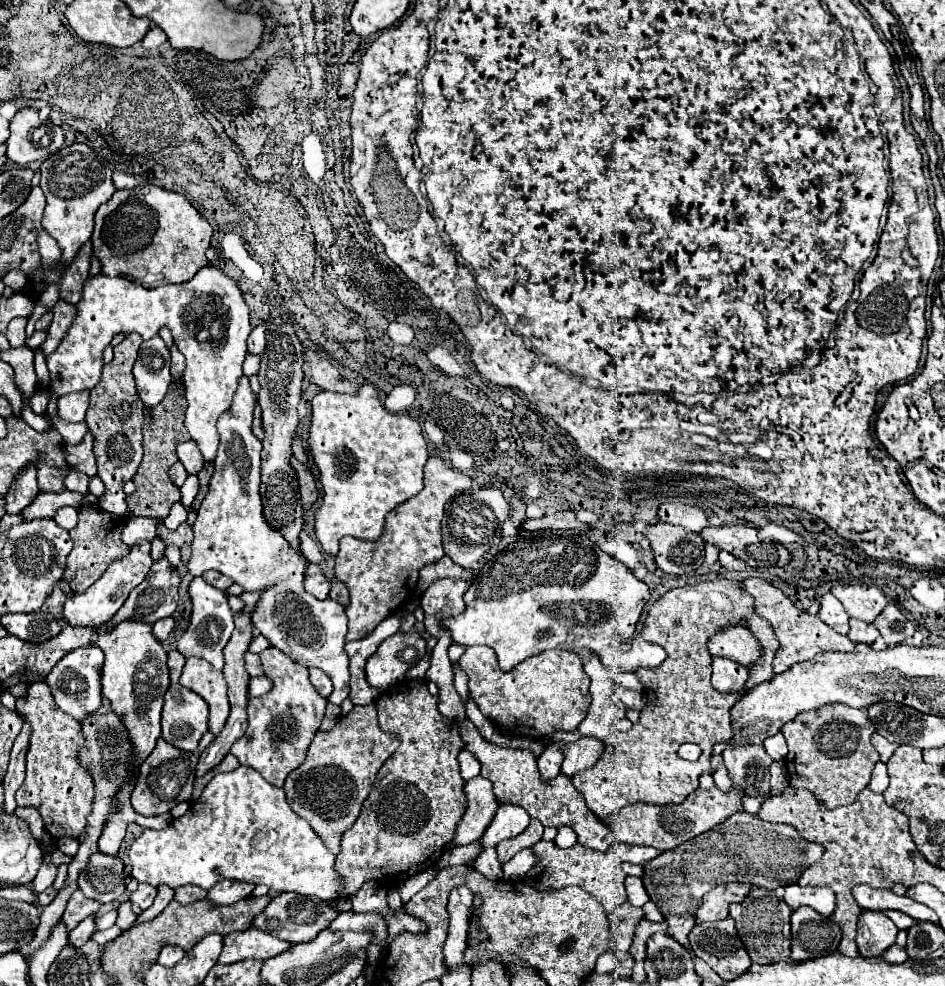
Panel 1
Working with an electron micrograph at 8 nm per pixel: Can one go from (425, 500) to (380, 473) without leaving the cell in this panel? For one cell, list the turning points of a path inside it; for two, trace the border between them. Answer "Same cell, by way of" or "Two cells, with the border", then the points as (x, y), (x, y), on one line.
Two cells, with the border (382, 538), (386, 517), (389, 515), (389, 512), (394, 510), (399, 504), (407, 502), (409, 498), (414, 498), (424, 488), (424, 469), (432, 454)

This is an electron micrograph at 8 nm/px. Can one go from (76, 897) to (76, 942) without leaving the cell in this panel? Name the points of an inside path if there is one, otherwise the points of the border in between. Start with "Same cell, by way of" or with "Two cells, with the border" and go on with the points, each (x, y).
Two cells, with the border (68, 931), (73, 930), (73, 928), (75, 928), (75, 926), (77, 926), (77, 924), (81, 922), (81, 920), (84, 920), (89, 916), (95, 915)

